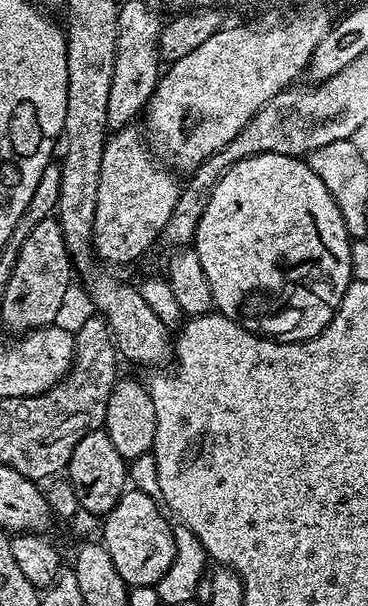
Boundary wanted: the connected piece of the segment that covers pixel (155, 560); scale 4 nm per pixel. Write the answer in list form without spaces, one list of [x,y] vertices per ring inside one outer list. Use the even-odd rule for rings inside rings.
[[[135,488],[125,489],[109,514],[103,515],[104,538],[102,544],[118,568],[118,576],[129,588],[154,586],[161,582],[174,560],[178,539],[172,535],[173,523],[164,519],[165,511],[157,499]],[[172,525],[172,526],[171,526]]]

